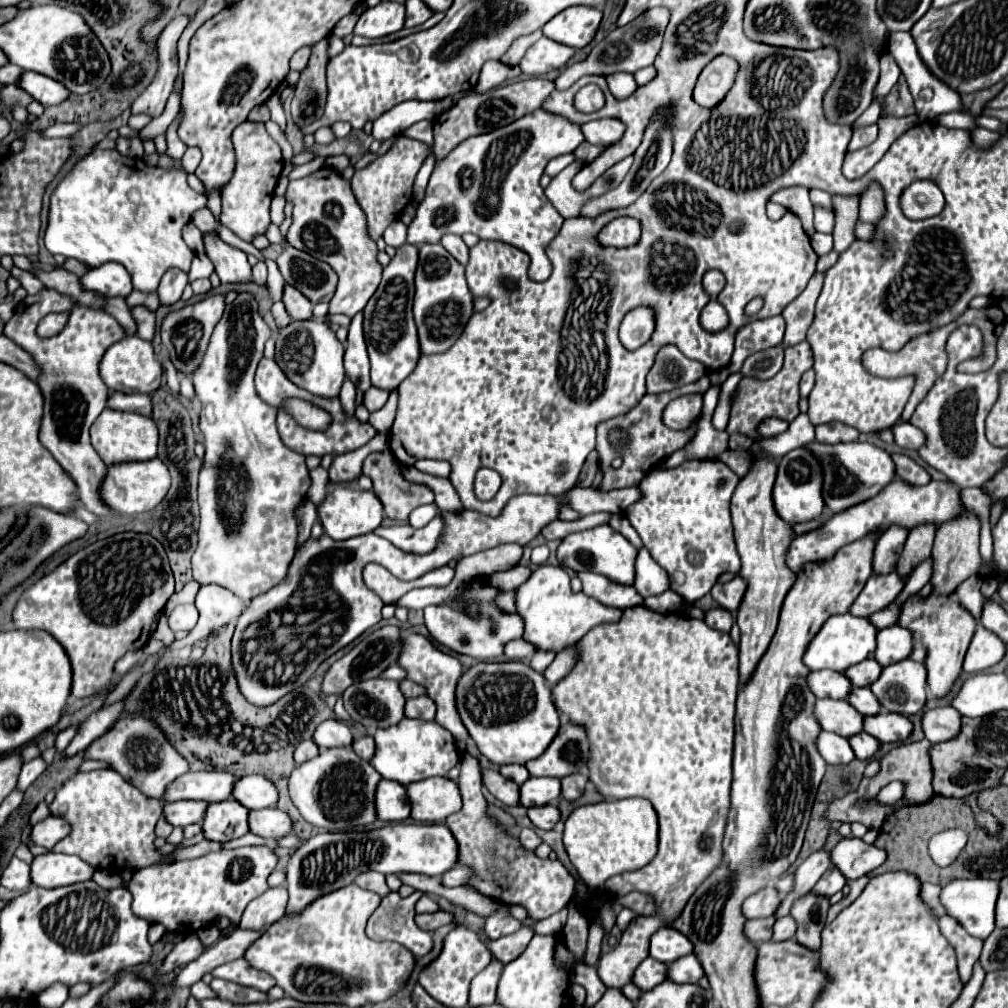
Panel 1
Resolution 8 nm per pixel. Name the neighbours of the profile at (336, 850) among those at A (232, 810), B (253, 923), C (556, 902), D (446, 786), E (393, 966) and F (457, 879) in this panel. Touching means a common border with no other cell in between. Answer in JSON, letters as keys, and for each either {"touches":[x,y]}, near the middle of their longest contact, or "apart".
{"A":"apart","B":{"touches":[288,897]},"C":{"touches":[456,841]},"D":{"touches":[427,822]},"E":{"touches":[318,896]},"F":{"touches":[450,869]}}

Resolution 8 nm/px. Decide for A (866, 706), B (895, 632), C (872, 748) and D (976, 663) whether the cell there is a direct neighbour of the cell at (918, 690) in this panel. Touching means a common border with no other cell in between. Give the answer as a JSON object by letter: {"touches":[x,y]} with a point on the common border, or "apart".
{"A":{"touches":[877,698]},"B":{"touches":[896,662]},"C":"apart","D":"apart"}

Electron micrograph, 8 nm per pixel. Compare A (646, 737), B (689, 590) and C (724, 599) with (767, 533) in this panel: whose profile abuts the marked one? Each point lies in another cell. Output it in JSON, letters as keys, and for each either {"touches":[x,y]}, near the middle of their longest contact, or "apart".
{"A":{"touches":[738,666]},"B":{"touches":[732,526]},"C":{"touches":[743,591]}}

